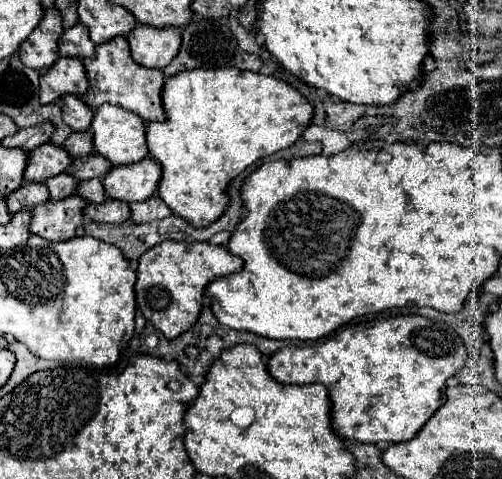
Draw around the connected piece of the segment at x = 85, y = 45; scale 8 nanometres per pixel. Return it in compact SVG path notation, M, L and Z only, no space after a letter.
M76 23L74 27L66 29L62 33L62 39L58 39L58 53L62 57L92 57L94 55L94 43L88 37L88 29L82 23Z

